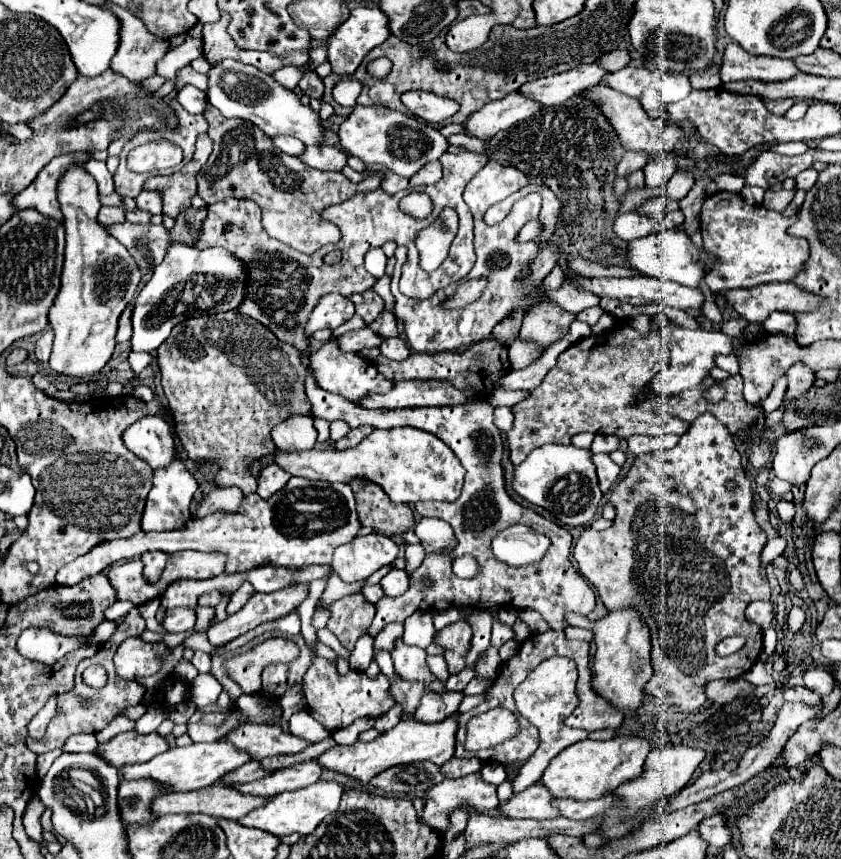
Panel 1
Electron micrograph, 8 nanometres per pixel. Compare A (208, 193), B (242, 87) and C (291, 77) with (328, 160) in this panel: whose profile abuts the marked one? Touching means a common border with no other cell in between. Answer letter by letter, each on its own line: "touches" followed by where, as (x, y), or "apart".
A: touches (318, 168)
B: touches (315, 145)
C: apart

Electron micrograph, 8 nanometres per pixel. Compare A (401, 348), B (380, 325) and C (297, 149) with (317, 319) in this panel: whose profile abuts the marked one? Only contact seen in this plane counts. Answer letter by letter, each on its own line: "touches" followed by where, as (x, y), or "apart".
A: apart
B: apart
C: apart

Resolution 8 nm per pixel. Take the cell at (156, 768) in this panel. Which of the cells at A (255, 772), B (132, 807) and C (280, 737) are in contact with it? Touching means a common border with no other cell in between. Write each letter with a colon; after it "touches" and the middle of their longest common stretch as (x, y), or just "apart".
A: touches (235, 769)
B: touches (149, 778)
C: touches (239, 748)

